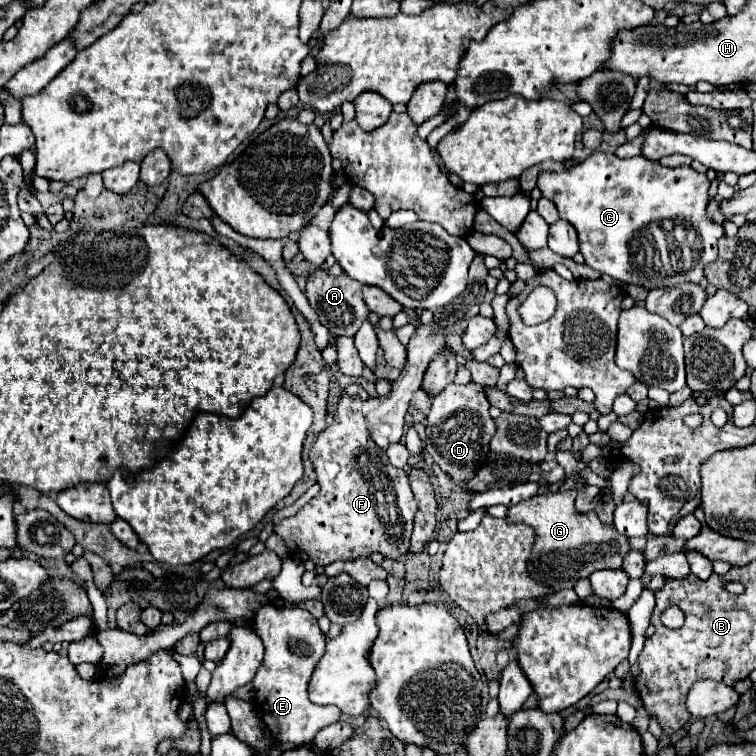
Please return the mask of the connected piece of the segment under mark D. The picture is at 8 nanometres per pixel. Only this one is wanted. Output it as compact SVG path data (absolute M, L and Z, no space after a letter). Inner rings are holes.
M475 382L467 386L449 384L439 396L433 398L431 412L427 416L427 440L425 450L431 454L433 462L441 466L459 486L475 474L475 468L489 452L489 440L495 432L495 422L489 416L489 400L485 390Z

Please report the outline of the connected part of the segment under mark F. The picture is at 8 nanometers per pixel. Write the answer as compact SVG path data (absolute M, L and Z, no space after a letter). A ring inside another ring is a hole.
M345 392L341 394L335 410L335 422L319 434L309 452L309 460L315 468L317 484L321 488L317 496L313 496L295 516L289 516L275 526L275 532L285 540L291 554L301 560L313 560L317 566L329 566L337 560L349 560L355 556L371 556L373 552L381 552L385 558L397 560L409 552L417 502L413 498L407 474L395 468L387 460L387 454L371 440L361 414L361 404L361 396L349 396Z

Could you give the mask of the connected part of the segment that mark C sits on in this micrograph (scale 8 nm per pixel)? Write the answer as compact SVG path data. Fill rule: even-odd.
M593 152L587 160L565 172L539 172L537 180L541 194L555 202L561 220L577 230L581 254L589 268L649 290L671 286L667 284L669 274L663 270L661 260L651 260L649 254L643 254L641 234L653 222L665 218L689 222L703 240L699 262L681 274L681 282L699 284L703 280L703 266L717 260L717 240L725 236L725 230L707 214L709 184L709 178L695 172L691 166L665 168L645 156L619 158L605 152Z

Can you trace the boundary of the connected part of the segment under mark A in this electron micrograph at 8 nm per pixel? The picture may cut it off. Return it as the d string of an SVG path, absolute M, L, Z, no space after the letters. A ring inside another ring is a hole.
M315 270L307 276L305 294L307 294L309 304L317 312L319 322L325 328L329 328L329 332L333 336L353 336L359 330L359 326L363 324L363 320L367 320L367 316L369 316L369 308L361 300L361 288L363 288L363 284L349 278L347 274L329 276L323 270Z

